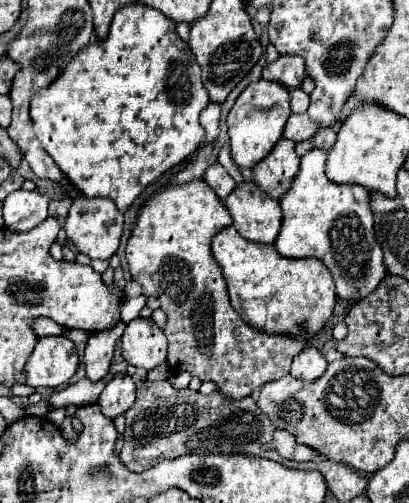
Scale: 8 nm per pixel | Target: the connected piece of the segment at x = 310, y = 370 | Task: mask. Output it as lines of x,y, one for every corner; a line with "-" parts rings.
313,346
303,348
297,356
293,356
291,362
291,374
301,380
315,380
325,372
325,368
327,368
327,360

